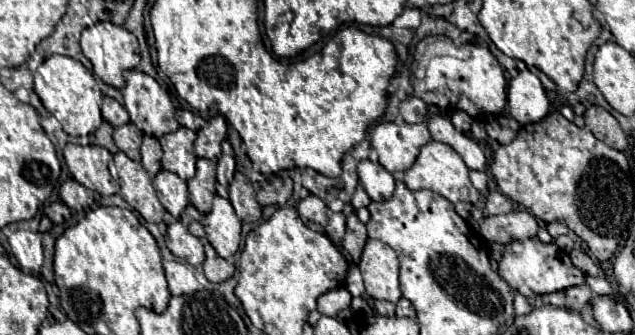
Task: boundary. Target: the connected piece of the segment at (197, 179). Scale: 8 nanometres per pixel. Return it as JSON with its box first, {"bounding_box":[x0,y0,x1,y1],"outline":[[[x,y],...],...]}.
{"bounding_box":[187,160,215,214],"outline":[[[197,160],[197,174],[187,182],[189,186],[189,202],[201,212],[207,214],[211,210],[215,198],[215,164],[211,160]]]}

